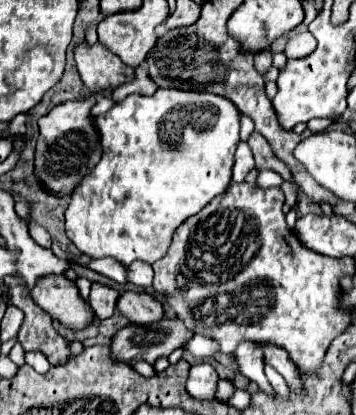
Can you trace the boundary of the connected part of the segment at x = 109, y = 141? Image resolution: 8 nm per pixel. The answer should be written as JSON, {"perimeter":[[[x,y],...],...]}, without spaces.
{"perimeter":[[[157,88],[151,96],[129,94],[123,102],[115,102],[111,110],[95,118],[103,154],[93,172],[71,194],[69,208],[65,210],[67,238],[81,254],[91,258],[111,256],[123,266],[135,260],[153,264],[163,258],[173,232],[227,190],[233,154],[239,144],[239,116],[239,110],[227,98],[177,88]]]}

